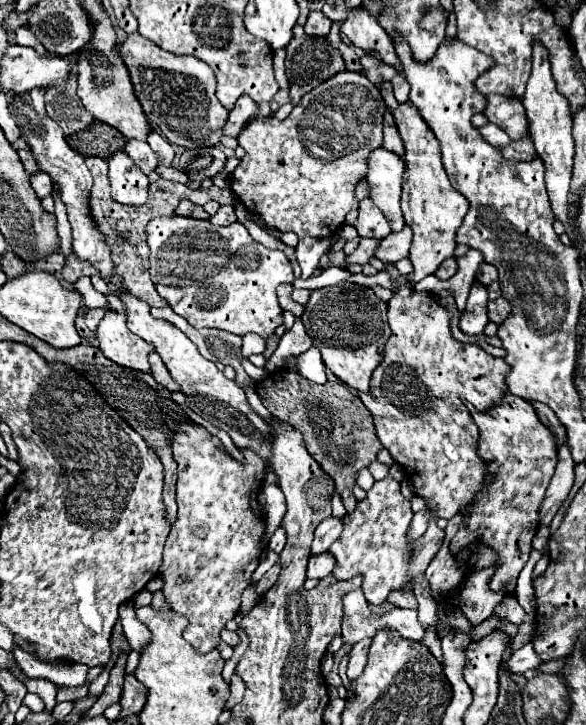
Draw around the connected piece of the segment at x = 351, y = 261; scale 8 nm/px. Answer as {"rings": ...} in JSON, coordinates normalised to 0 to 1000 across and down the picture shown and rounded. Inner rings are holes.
{"rings":[[[614,330],[608,346],[597,349],[597,352],[590,352],[584,371],[594,371],[601,366],[621,366],[621,363],[628,363],[628,357],[635,354],[635,349],[638,349],[642,341],[645,341],[642,330]]]}

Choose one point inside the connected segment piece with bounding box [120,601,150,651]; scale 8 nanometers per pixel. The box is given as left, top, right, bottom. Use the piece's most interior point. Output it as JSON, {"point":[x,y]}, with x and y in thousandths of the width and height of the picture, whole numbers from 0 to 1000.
{"point":[235,876]}

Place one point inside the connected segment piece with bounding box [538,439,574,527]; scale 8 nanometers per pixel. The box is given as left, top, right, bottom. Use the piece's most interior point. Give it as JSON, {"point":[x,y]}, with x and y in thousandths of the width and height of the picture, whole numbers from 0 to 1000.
{"point":[956,668]}

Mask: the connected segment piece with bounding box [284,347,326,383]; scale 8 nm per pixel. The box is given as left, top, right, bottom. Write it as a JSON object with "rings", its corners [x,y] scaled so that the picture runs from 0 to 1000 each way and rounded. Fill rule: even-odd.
{"rings":[[[529,479],[522,487],[505,490],[505,492],[491,492],[485,498],[488,506],[498,506],[505,512],[512,512],[522,523],[536,526],[536,528],[553,528],[556,526],[556,503],[546,492],[546,484],[539,479]]]}

